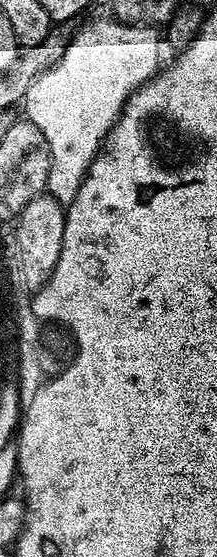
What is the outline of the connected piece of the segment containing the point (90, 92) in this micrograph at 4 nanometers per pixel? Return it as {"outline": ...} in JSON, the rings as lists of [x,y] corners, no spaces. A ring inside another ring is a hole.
{"outline":[[[114,19],[106,20],[91,21],[80,33],[78,30],[68,42],[60,61],[35,79],[21,102],[21,109],[27,112],[24,113],[26,120],[32,121],[37,131],[45,135],[45,143],[49,143],[51,162],[46,192],[60,203],[69,203],[77,195],[93,159],[102,149],[103,141],[121,115],[125,103],[161,68],[161,33],[158,28],[123,24]]]}

